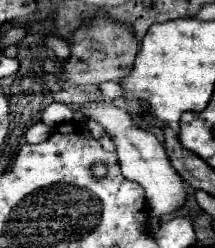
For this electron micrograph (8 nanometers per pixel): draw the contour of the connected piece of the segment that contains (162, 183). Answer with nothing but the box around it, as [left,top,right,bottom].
[74,100,186,218]

